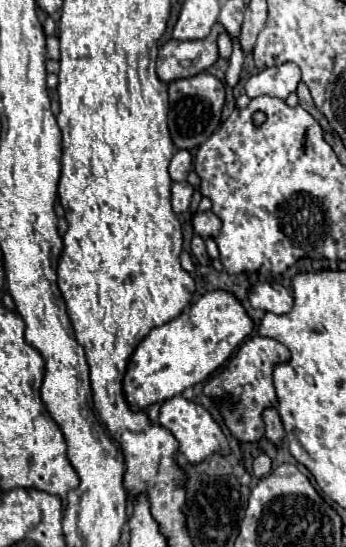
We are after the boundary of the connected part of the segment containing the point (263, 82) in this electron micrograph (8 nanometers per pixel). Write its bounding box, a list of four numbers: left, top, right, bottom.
[246,63,300,99]

